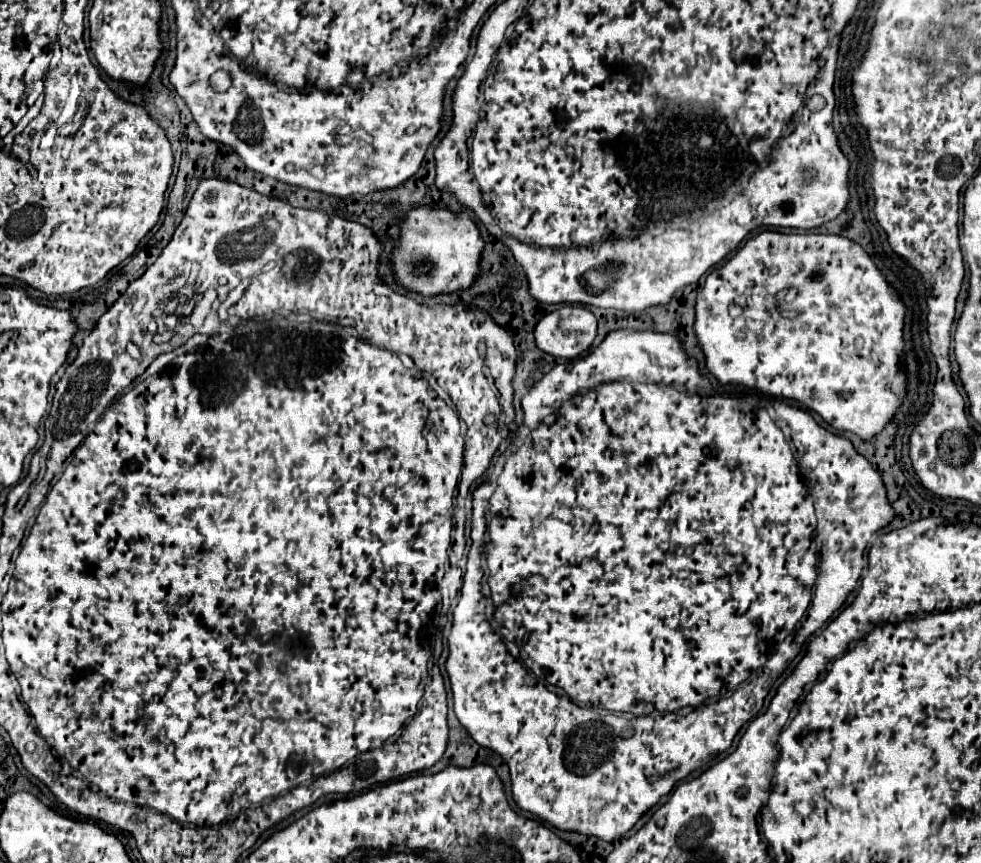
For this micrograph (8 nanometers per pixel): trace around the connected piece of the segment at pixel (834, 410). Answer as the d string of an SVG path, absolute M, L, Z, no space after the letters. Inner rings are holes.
M760 232L758 236L750 238L726 264L722 264L720 268L714 268L708 278L706 284L702 288L702 294L698 294L698 304L696 304L696 324L694 330L698 334L700 340L700 348L706 356L706 368L712 376L718 378L720 384L742 384L748 388L758 388L766 394L772 396L782 396L788 400L796 400L800 404L804 404L810 410L816 410L830 426L838 428L838 430L848 430L858 434L862 440L870 440L874 434L878 434L888 422L890 418L896 414L896 410L902 404L904 398L904 388L906 388L906 376L902 374L896 358L902 356L902 326L904 326L904 312L906 306L902 304L898 292L888 286L888 282L884 280L884 276L878 272L878 268L874 266L872 258L852 240L842 238L842 236L834 236L834 234L780 234L780 232ZM784 288L796 288L798 296L788 302L782 304L780 308L774 308L774 298L780 290ZM748 322L762 325L760 332L754 332L748 328Z

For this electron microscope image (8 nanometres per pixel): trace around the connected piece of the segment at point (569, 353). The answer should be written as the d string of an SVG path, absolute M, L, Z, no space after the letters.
M562 306L543 316L534 328L536 344L558 358L578 358L596 338L596 316L582 306Z

